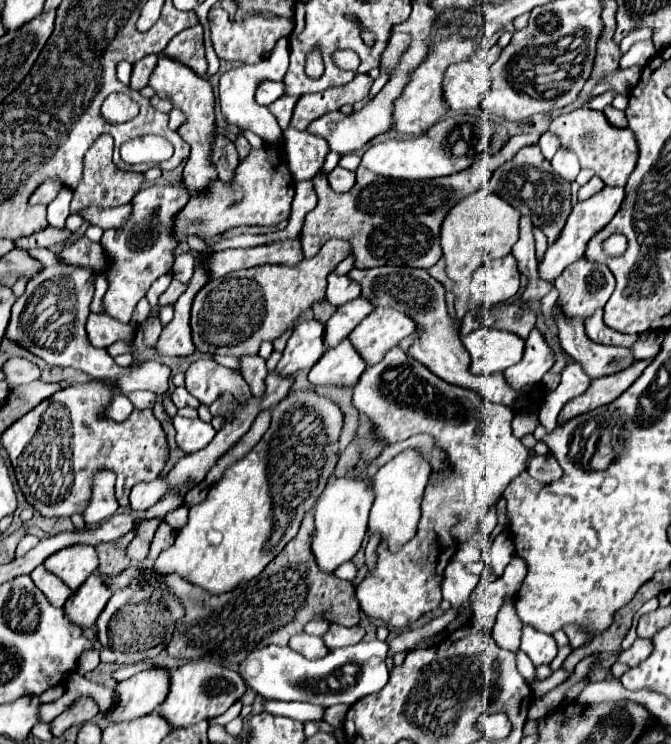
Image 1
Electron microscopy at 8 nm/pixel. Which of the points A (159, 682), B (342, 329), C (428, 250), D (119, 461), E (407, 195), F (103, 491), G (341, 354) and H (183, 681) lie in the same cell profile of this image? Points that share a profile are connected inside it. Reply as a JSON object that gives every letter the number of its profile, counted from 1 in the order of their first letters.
{"A":1,"B":2,"C":3,"D":4,"E":3,"F":5,"G":6,"H":7}

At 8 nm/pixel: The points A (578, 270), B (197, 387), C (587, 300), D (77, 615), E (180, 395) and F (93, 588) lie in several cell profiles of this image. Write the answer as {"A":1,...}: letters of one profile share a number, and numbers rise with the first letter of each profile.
{"A":1,"B":2,"C":1,"D":3,"E":4,"F":3}

